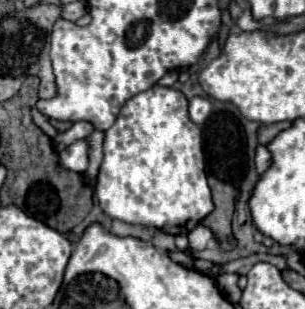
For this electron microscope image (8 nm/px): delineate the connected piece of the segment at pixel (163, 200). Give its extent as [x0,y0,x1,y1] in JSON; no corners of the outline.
[94,85,214,235]

